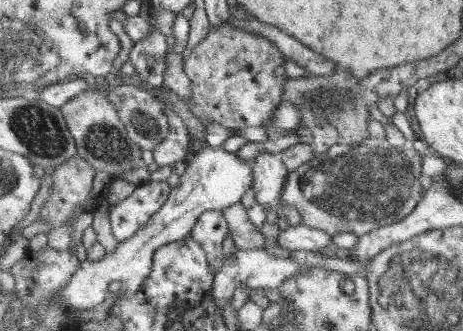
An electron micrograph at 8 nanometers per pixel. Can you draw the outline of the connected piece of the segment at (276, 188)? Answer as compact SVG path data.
M264 152L256 156L251 164L256 199L264 205L267 212L272 207L280 205L290 173L285 168L283 156L280 153Z

